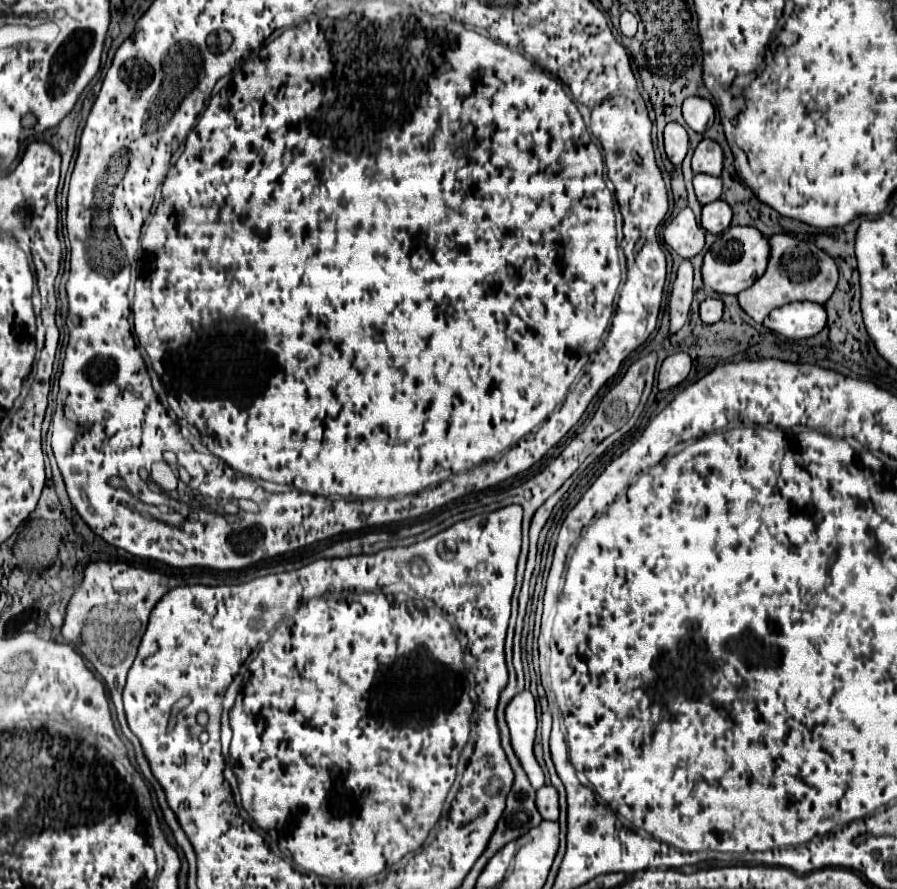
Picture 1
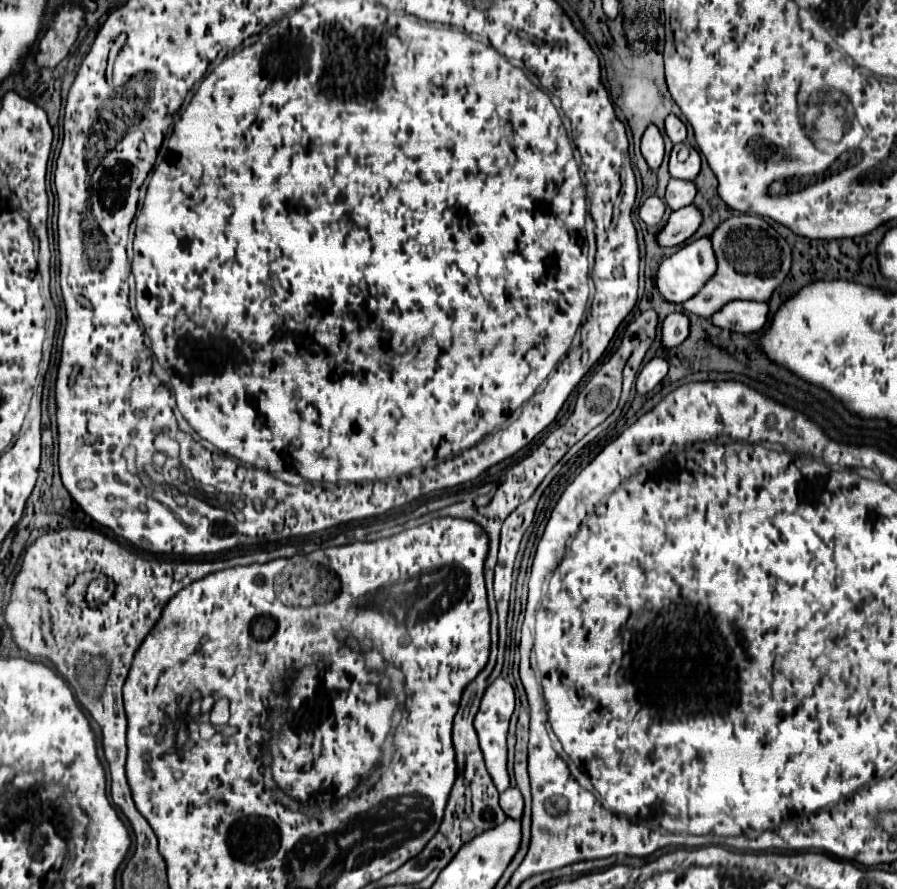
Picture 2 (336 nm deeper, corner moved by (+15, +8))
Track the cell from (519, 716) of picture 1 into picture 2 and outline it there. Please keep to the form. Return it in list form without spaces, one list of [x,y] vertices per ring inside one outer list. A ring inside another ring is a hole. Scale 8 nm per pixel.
[[[496,678],[484,692],[480,710],[476,714],[474,720],[474,728],[478,732],[478,740],[480,740],[480,748],[484,752],[484,760],[486,760],[486,768],[496,784],[496,788],[500,792],[504,792],[510,786],[510,774],[508,774],[508,748],[506,748],[506,734],[508,734],[508,722],[510,716],[514,712],[514,688],[510,682],[506,682],[504,678]]]

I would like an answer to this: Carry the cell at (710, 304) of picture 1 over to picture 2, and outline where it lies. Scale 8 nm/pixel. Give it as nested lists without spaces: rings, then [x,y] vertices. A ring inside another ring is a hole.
[[[684,312],[668,314],[662,324],[662,344],[666,348],[674,348],[686,340],[690,332],[690,320]]]

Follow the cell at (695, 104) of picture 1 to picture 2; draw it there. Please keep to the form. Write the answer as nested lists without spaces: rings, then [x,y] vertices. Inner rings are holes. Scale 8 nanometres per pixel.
[[[670,114],[670,116],[666,118],[666,134],[670,136],[670,140],[672,140],[674,144],[686,140],[686,126],[684,126],[684,122],[682,122],[676,114]]]

